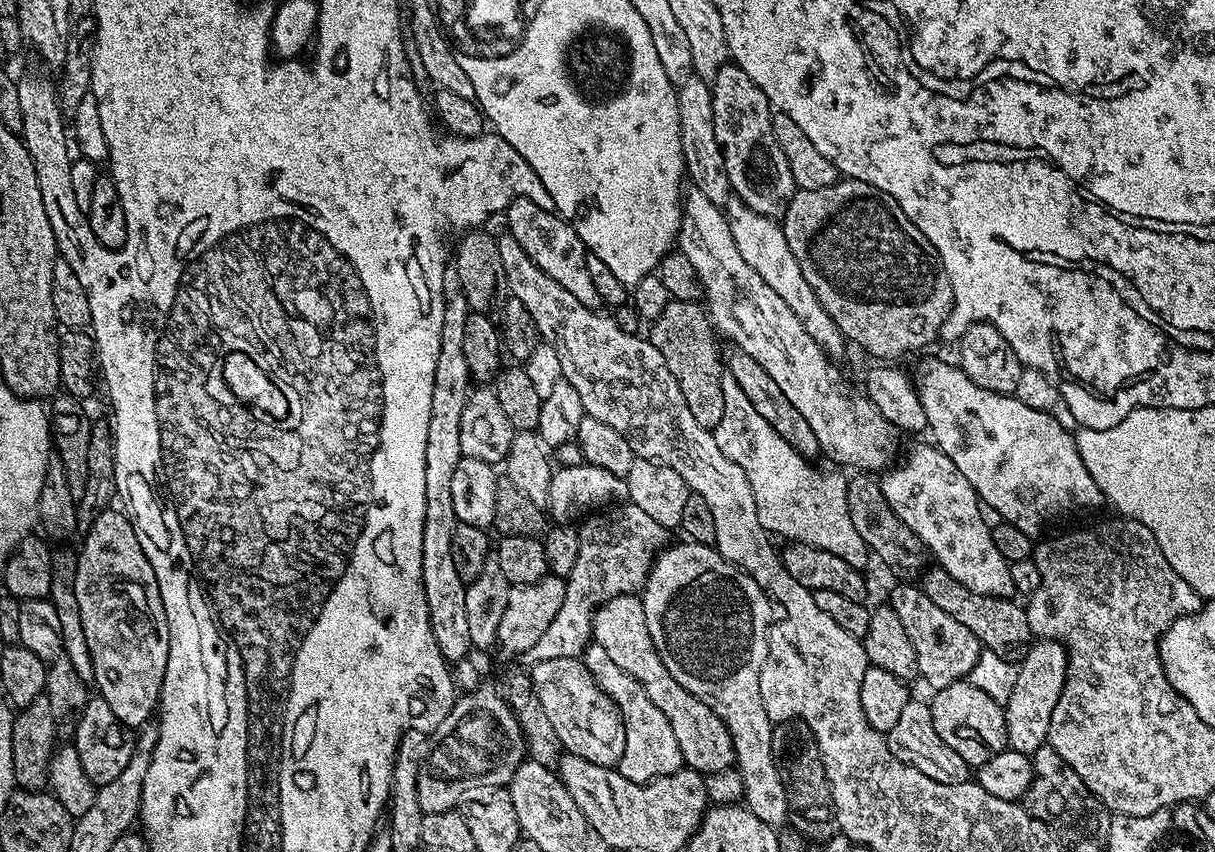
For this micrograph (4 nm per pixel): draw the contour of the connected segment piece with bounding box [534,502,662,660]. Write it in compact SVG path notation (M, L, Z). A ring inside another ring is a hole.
M620 502L589 515L579 525L578 531L578 559L574 562L574 570L566 577L562 610L558 610L554 622L546 626L546 634L538 638L534 649L536 660L579 657L593 639L588 600L603 602L610 596L635 593L648 578L654 559L651 548L662 535L660 524L654 522L646 510L638 510L638 506L631 502Z

